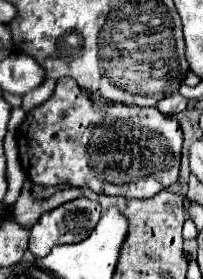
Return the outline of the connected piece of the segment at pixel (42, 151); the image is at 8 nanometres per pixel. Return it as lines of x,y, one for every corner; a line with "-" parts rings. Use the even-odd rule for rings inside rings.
59,78
53,96
39,104
37,108
33,108
27,118
23,120
23,124
17,130
17,144
19,144
19,154
21,154
21,162
25,172
31,176
33,184
43,184
43,186
57,186
57,184
71,184
71,186
87,186
95,192
103,192
109,196
125,196
125,198
149,198
155,196
157,192
161,192
163,188
167,188
169,184
173,184
179,176
179,158
181,158
181,144
183,144
183,134
179,128
177,118
173,116
163,116
157,108
141,108
141,106
127,106
127,104
115,104
109,108
95,108
95,104
91,104
89,96
85,90
79,88
79,84
75,80
67,78

